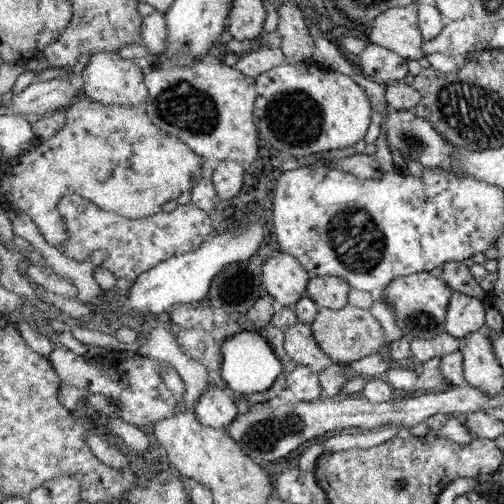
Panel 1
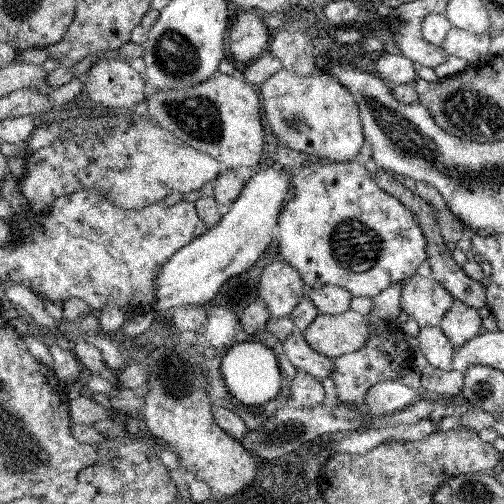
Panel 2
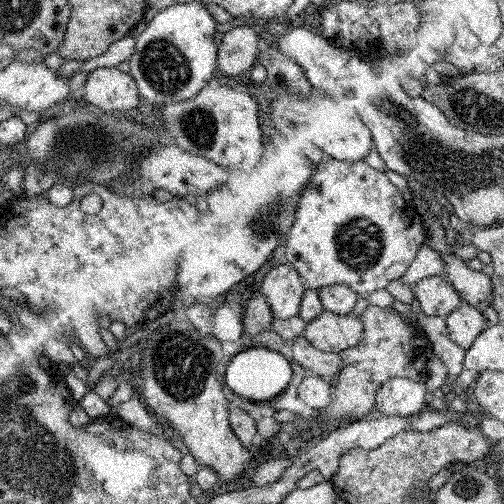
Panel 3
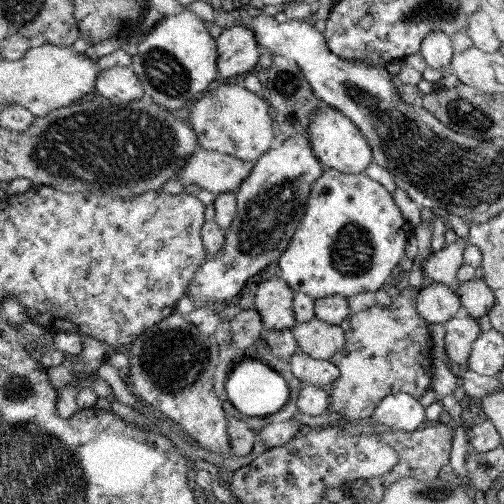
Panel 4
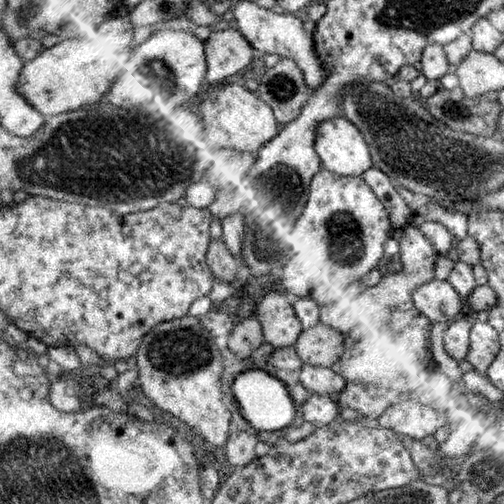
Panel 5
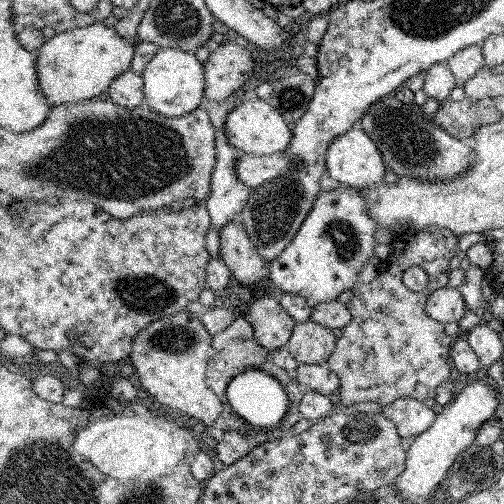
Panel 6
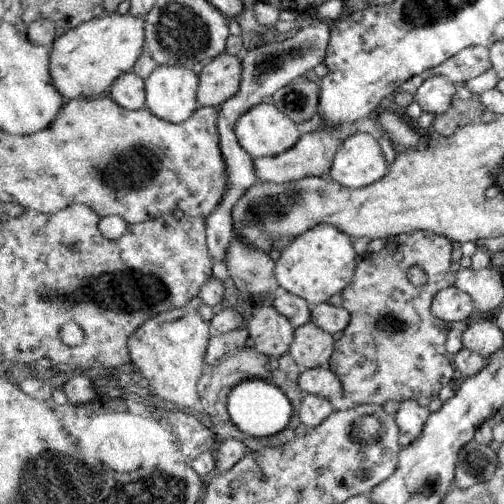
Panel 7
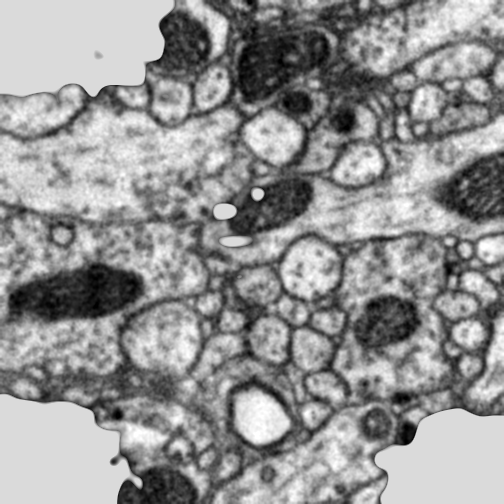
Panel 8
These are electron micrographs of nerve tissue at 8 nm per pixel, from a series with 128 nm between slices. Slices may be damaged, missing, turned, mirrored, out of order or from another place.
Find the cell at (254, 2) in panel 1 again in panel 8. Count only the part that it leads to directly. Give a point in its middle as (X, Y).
(212, 90)

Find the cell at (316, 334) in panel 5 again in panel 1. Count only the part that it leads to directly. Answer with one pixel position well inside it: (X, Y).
(352, 333)

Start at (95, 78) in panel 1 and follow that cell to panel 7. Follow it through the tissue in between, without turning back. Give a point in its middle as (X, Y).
(129, 90)

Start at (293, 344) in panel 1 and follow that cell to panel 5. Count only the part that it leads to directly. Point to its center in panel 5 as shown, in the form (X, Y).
(322, 381)

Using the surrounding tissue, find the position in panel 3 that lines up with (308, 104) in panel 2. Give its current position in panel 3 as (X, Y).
(303, 110)

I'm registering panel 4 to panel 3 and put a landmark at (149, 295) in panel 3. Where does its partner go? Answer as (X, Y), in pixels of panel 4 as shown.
(143, 300)

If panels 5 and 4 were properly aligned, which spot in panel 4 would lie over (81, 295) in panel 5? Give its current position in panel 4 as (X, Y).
(75, 289)

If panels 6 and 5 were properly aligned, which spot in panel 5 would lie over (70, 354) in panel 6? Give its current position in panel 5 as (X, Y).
(76, 360)

